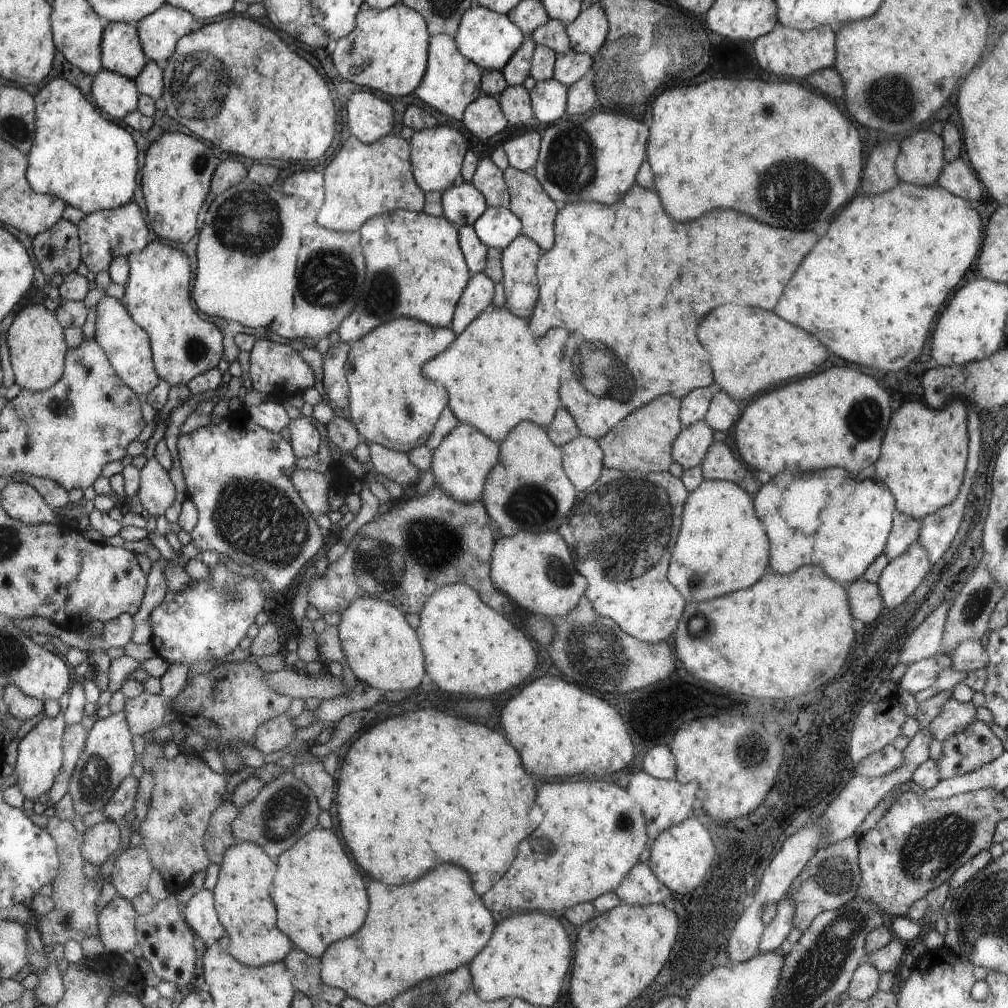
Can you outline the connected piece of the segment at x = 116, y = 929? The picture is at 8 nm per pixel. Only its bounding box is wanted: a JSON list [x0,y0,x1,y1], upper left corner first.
[97,895,137,954]

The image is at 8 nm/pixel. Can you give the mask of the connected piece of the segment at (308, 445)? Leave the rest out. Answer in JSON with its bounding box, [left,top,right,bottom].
[288,412,320,458]

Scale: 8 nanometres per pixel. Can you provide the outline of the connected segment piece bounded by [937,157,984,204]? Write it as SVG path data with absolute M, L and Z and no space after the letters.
M961 157L946 162L937 184L974 204L979 202L984 188L978 174Z

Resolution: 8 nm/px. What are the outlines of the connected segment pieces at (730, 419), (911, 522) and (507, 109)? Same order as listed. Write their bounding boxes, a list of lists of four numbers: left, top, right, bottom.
[[703,390,742,432],[884,513,921,561],[498,85,532,125]]

